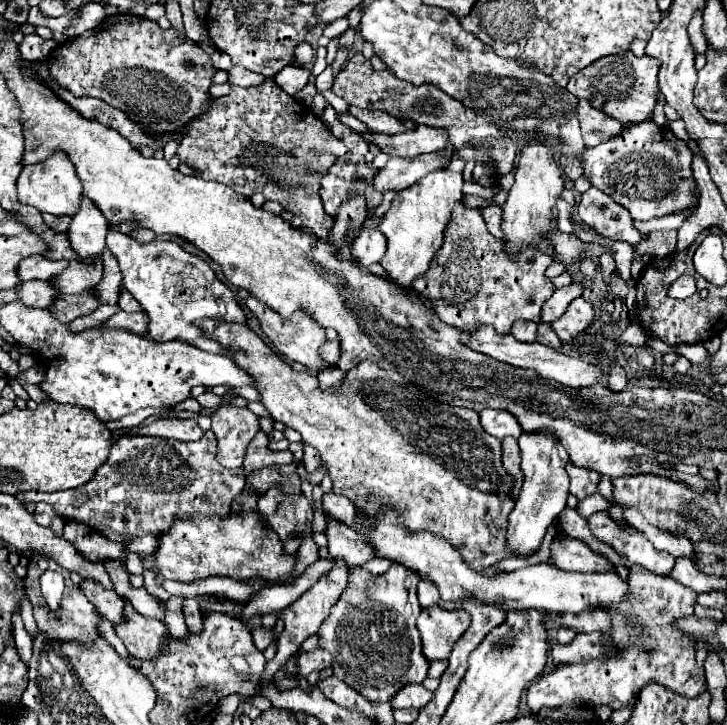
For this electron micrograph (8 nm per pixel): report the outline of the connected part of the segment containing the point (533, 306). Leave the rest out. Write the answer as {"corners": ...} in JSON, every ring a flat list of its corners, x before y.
{"corners":[[460,203,460,205,456,205,452,225,448,225,448,229,444,231,444,245,440,249,440,257,436,257,436,261,432,261,432,269,428,269,428,273,424,273,424,277,420,277,420,281,414,281,412,287,416,289,418,295,432,301,440,321,444,321,446,325,456,327,460,331,466,331,466,333,474,333,480,325,492,325,496,329,496,333,508,335,512,323,518,319,532,319,536,323,540,323,540,307,554,291,552,283,544,279,544,271,552,263,552,259,542,251,536,251,536,255,532,255,532,251,528,251,528,253,524,253,524,263,508,261,508,257,504,257,504,251,500,249,500,245,502,245,502,241,492,237,490,231,486,229,480,211,466,209]]}

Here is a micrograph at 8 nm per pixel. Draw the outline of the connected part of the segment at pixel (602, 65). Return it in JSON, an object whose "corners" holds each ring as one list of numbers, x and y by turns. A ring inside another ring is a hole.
{"corners":[[618,53,618,55,608,55,600,57,594,61,592,67,584,69,582,73,574,75,568,81,568,91,576,93,578,97,590,101,590,105,598,111,604,111,606,115,628,123,628,121,648,121,656,103,658,103,658,71,660,71,660,61,654,57,636,57,634,53]]}

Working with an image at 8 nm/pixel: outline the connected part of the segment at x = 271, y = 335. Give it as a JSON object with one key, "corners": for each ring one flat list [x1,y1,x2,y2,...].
{"corners":[[248,295,248,299,246,299,246,307,258,317,258,321,260,321,260,325,262,325,262,331,268,335,268,339,274,343,274,347,282,353,282,355,286,355,288,359,292,359,292,361,298,361,298,363,302,363,302,365,306,365,310,371,324,371,324,369,328,369,330,365,320,357,320,347,326,343,326,331,324,331,323,327,320,327,314,319,308,319,308,317,304,317,304,311,296,311,292,317,292,319,282,321,282,317,274,311,274,309,270,309,270,307,266,307,264,303,260,303,256,297,252,297,252,295]]}

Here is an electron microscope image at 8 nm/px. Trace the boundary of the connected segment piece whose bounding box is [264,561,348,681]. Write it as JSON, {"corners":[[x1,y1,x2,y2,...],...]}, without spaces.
{"corners":[[334,561,334,563,336,563,336,565,334,565,334,569,328,573,328,577,320,577,320,579,316,581,316,585,312,585,310,591,306,591,300,599,296,599,292,605,288,605,286,609,282,609,282,611,278,613,278,617,284,621,284,633,282,633,282,635,278,637,278,641,276,641,278,651,276,651,276,657,274,657,272,661,268,661,268,665,266,665,264,681,274,679,274,673,286,665,288,657,298,651,298,647,302,645,302,641,304,641,306,637,314,635,314,633,320,629,322,621,324,621,324,619,328,617,328,613,330,613,330,607,338,601,340,593,344,591,344,587,346,587,346,583,348,583,348,565,344,565,344,561]]}

